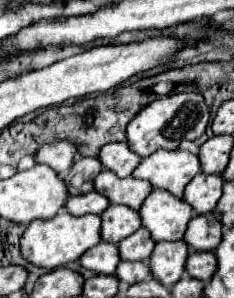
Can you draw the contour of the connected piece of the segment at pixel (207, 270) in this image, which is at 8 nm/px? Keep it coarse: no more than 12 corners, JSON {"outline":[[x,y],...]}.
{"outline":[[194,251],[186,273],[200,281],[214,275],[214,253]]}

